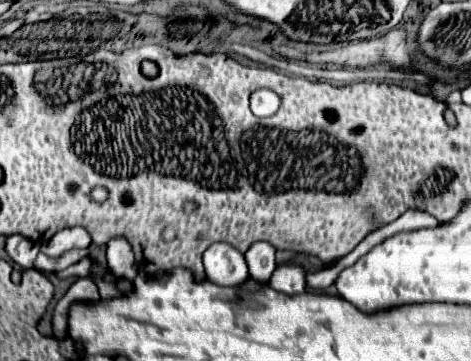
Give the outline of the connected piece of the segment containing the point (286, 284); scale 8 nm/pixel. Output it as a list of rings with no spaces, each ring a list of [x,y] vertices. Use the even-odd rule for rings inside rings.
[[[285,264],[285,266],[279,266],[271,280],[269,280],[269,286],[277,292],[283,292],[287,296],[295,296],[295,294],[303,294],[305,292],[305,270],[301,266],[295,266],[295,264]]]

